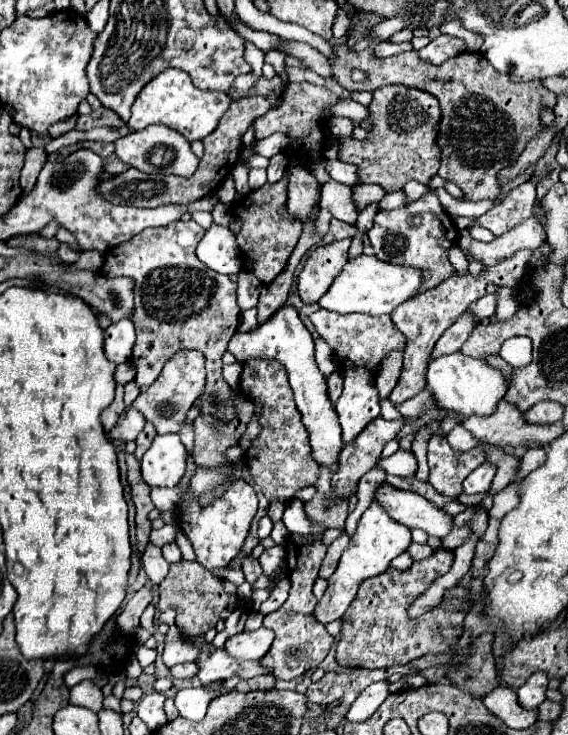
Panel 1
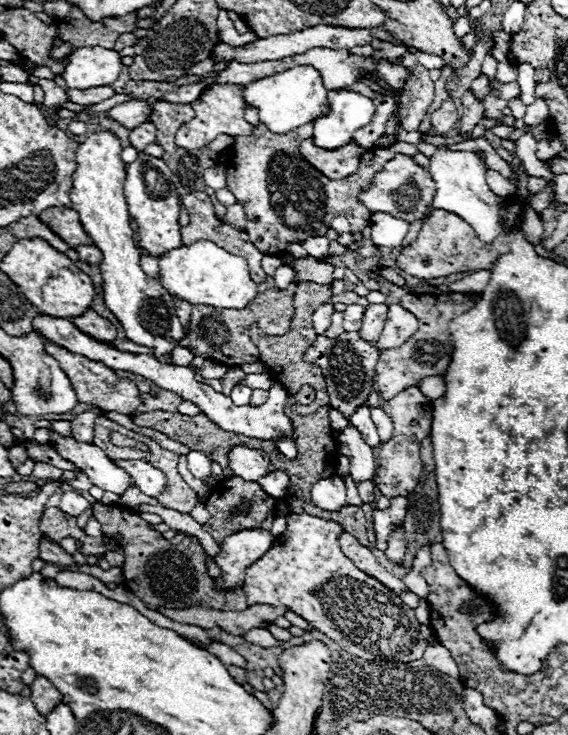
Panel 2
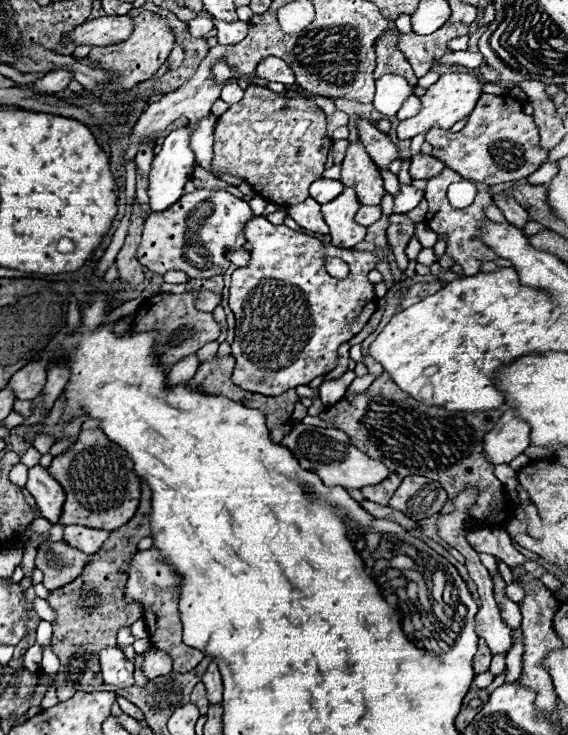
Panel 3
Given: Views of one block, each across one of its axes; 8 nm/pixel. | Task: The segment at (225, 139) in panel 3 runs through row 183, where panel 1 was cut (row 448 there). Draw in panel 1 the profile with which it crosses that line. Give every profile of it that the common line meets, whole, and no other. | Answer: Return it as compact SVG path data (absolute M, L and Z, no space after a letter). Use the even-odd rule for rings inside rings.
M252 359L244 362L240 376L240 392L252 400L262 402L262 412L256 420L260 424L260 434L250 442L242 454L242 462L248 466L254 482L262 488L268 500L288 502L306 486L314 486L320 476L320 464L312 456L312 446L308 440L308 430L302 424L300 412L294 402L285 368L276 360Z

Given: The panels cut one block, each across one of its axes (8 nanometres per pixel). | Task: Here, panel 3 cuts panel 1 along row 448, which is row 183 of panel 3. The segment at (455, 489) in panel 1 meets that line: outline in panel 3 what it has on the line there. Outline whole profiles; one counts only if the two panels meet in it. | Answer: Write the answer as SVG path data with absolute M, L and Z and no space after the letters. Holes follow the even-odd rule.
M444 168L444 172L440 172L440 176L434 176L432 180L428 180L428 188L426 188L426 200L428 200L428 212L430 212L430 218L426 220L428 222L428 228L434 230L436 234L444 234L446 236L446 252L454 258L456 264L460 264L464 268L464 274L466 276L474 276L476 274L476 260L480 262L490 262L496 258L496 254L484 244L482 236L480 236L480 222L486 220L486 208L492 204L492 196L488 192L488 186L482 188L474 200L474 204L466 210L454 210L446 198L446 188L456 182L458 176L454 170L450 168Z

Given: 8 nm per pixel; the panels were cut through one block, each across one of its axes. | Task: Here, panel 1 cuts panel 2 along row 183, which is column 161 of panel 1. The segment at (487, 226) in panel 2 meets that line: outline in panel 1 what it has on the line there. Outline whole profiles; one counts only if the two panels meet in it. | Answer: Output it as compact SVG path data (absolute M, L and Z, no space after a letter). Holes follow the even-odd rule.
M178 434L156 436L142 456L142 478L150 486L178 486L186 472L186 446Z

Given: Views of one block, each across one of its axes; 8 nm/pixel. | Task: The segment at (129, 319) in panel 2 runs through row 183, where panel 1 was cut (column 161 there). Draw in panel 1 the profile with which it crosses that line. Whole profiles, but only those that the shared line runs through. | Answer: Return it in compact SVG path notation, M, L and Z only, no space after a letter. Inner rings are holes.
M168 68L156 78L152 78L144 90L136 96L132 104L132 118L128 120L128 126L132 130L142 130L150 124L164 124L176 132L180 132L188 142L202 140L216 126L220 124L220 118L224 112L230 108L232 96L228 92L218 92L218 90L200 90L192 84L192 78L184 70Z

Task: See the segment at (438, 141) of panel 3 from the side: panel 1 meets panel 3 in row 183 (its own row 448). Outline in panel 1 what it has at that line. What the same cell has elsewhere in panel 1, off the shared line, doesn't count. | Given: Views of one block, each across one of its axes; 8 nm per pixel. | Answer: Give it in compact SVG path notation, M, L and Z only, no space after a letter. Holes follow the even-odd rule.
M482 444L482 450L486 452L484 462L496 466L496 476L490 486L490 496L494 496L516 478L518 468L520 468L520 458L516 454L502 450L500 446L492 446L492 444Z

